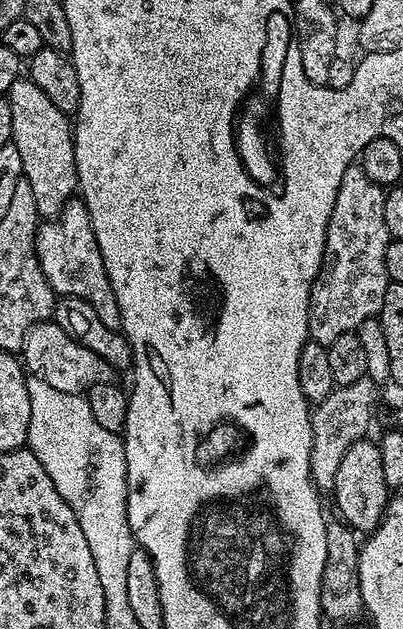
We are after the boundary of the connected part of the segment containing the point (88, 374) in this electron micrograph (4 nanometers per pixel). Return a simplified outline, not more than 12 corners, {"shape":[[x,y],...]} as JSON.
{"shape":[[53,322],[28,330],[30,376],[64,394],[113,384],[116,370]]}

